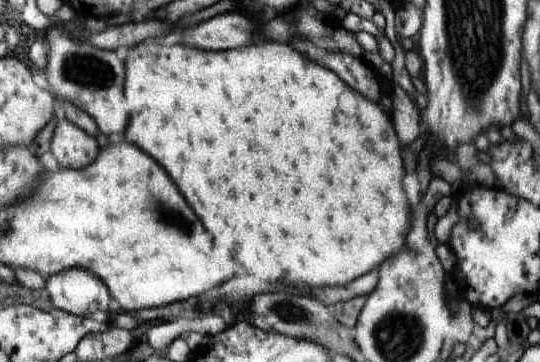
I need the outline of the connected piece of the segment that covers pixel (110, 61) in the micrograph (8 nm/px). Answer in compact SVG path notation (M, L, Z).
M54 26L47 30L48 38L48 82L49 90L56 100L56 115L42 129L30 145L30 150L40 158L50 151L50 140L52 138L58 116L64 116L61 112L60 100L68 100L70 104L78 106L79 110L84 110L97 125L99 131L106 137L111 134L126 132L128 124L128 106L124 102L124 92L122 92L122 82L124 82L124 66L122 60L114 52L98 50L91 44L76 44L62 30L60 26Z

